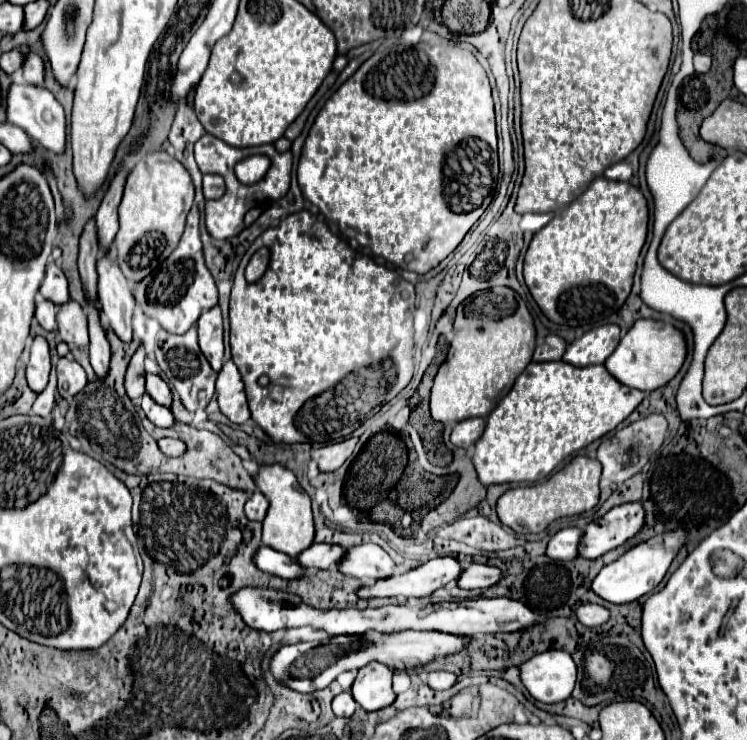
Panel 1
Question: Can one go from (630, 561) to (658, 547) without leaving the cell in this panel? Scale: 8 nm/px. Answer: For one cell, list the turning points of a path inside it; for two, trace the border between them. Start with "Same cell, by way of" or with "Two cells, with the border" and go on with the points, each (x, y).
Same cell, by way of (648, 560)

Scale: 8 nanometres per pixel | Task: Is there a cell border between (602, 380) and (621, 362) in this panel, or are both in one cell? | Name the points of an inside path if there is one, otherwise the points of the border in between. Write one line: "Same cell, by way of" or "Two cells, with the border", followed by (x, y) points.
Two cells, with the border (605, 365), (611, 376), (614, 376), (621, 384), (643, 391), (646, 395)

